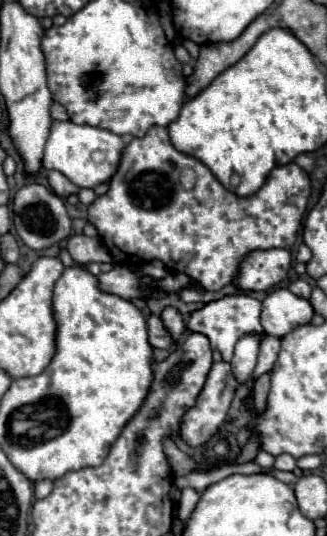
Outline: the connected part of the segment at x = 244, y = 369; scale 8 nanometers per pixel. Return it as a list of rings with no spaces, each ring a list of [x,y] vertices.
[[[247,334],[237,342],[235,354],[231,360],[231,370],[237,384],[245,384],[251,378],[251,372],[257,362],[259,344],[261,344],[261,336],[255,336],[255,334]]]

